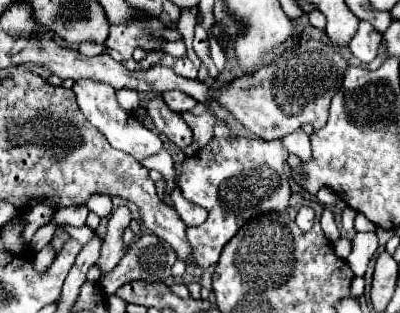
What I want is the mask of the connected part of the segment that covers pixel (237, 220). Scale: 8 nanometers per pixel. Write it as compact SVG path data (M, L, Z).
M217 120L211 142L183 162L183 170L177 180L181 192L185 192L187 200L209 212L209 218L201 226L187 228L187 238L193 246L199 268L217 264L223 246L249 218L263 214L265 210L285 210L291 196L285 172L287 156L289 152L279 140L265 142L235 136L225 122Z

